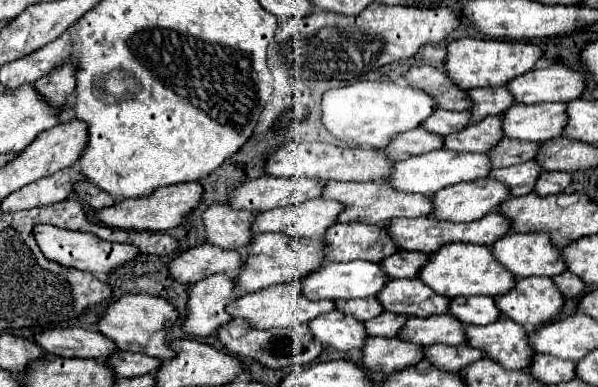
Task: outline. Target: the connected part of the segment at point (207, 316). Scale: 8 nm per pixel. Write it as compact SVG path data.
M218 273L192 283L186 289L186 297L188 315L182 323L182 331L192 337L208 337L218 325L232 319L224 307L234 297L240 297L240 293L228 275Z

